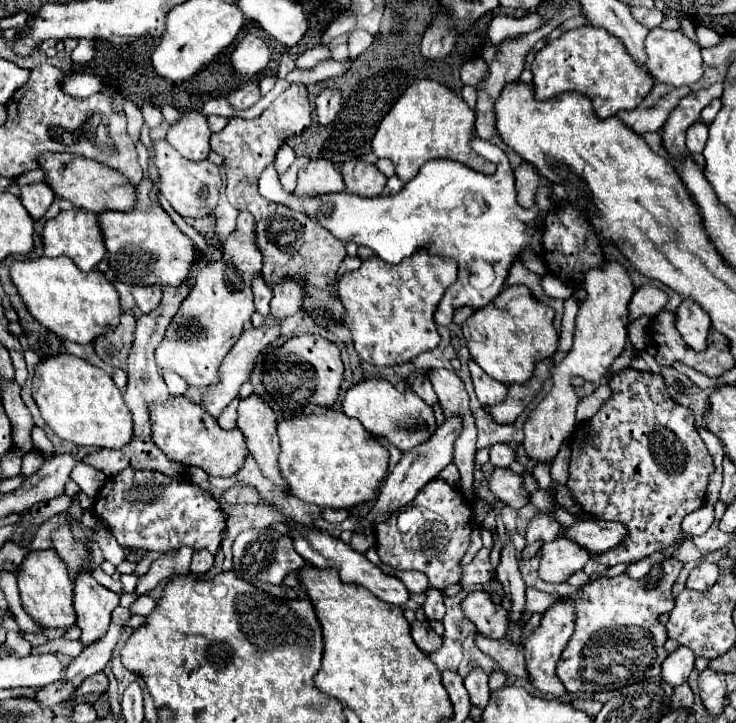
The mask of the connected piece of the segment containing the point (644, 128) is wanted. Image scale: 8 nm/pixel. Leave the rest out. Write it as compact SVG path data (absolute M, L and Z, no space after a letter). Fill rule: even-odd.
M656 83L652 91L644 97L644 103L640 103L634 111L622 111L616 117L638 135L644 135L648 131L658 131L666 123L670 111L688 93L690 93L688 87L676 89L664 83Z

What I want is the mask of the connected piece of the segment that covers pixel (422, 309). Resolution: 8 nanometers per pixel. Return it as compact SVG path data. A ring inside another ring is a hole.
M418 251L398 265L388 265L378 257L370 257L358 271L342 275L338 281L338 295L346 309L346 327L352 333L360 359L380 367L400 365L434 349L440 343L434 311L444 291L454 281L454 259L430 257L424 251Z

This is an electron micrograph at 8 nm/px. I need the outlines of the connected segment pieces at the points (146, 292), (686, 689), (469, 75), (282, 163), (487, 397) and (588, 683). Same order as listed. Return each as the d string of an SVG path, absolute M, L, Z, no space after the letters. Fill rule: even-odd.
M140 285L132 289L132 295L136 299L136 305L142 313L150 313L152 309L158 307L160 299L162 299L162 287L158 285Z
M682 683L680 687L674 689L674 697L672 697L674 707L692 707L692 701L694 701L694 695L688 683Z
M472 59L472 61L468 61L462 67L462 71L460 71L462 83L468 83L472 87L478 87L478 83L484 79L486 73L488 73L488 65L486 65L484 59Z
M287 144L282 145L275 157L275 168L278 175L285 173L296 159L294 150Z
M470 361L470 373L472 373L472 383L474 383L474 389L476 389L476 397L478 397L478 401L484 409L492 407L496 403L502 403L506 399L508 387L490 379L474 361Z
M666 559L662 565L662 577L658 583L652 587L648 585L648 579L632 579L628 573L616 575L616 577L600 577L588 585L584 585L572 599L576 601L576 629L574 635L570 637L566 649L562 651L562 657L556 667L558 679L564 683L564 687L570 693L598 693L598 691L612 691L620 689L624 685L640 683L646 679L660 677L660 665L666 659L666 649L664 641L666 637L666 627L660 625L658 617L662 613L670 613L674 607L674 597L672 597L672 585L678 579L678 573L682 569L682 563L676 559Z

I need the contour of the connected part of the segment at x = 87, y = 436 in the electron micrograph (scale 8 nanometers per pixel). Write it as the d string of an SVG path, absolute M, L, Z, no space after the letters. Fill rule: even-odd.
M60 353L58 357L48 357L46 361L40 359L34 367L32 399L48 427L60 439L74 445L120 449L132 437L132 417L112 377L76 355Z

